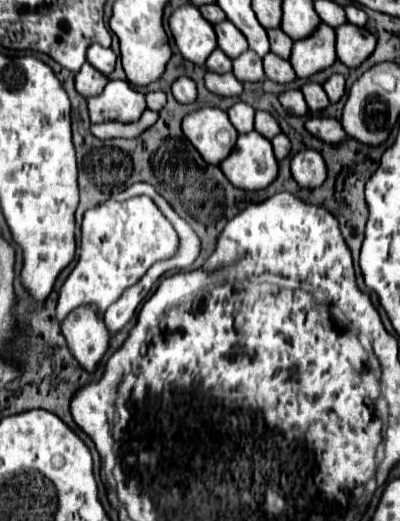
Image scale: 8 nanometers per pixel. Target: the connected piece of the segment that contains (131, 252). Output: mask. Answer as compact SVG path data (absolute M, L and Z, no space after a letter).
M146 196L130 198L126 202L104 202L86 210L82 222L80 258L64 288L59 291L56 319L62 323L72 310L84 304L96 304L104 314L106 308L120 298L126 286L136 284L154 262L174 256L176 246L178 236L174 228Z

